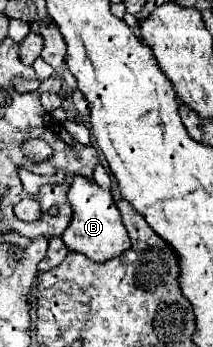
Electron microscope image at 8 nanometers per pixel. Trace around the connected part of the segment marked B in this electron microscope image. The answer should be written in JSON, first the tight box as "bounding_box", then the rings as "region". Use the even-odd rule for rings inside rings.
{"bounding_box":[61,175,131,263],"region":[[[77,175],[69,187],[67,197],[69,197],[69,205],[73,205],[75,213],[73,213],[73,221],[69,223],[69,227],[65,229],[61,239],[69,251],[83,253],[91,261],[103,263],[113,257],[119,257],[125,249],[131,247],[127,229],[121,221],[121,213],[119,213],[117,205],[113,203],[111,191],[99,187],[95,181],[89,181],[89,179]]]}

